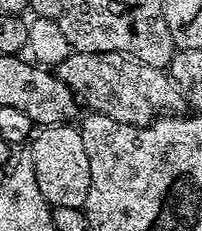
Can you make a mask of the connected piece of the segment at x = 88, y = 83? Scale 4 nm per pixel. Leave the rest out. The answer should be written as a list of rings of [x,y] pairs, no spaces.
[[[75,51],[58,67],[58,76],[79,99],[88,104],[88,110],[110,116],[131,126],[148,126],[158,116],[180,112],[186,106],[186,97],[167,69],[151,66],[126,52]]]

